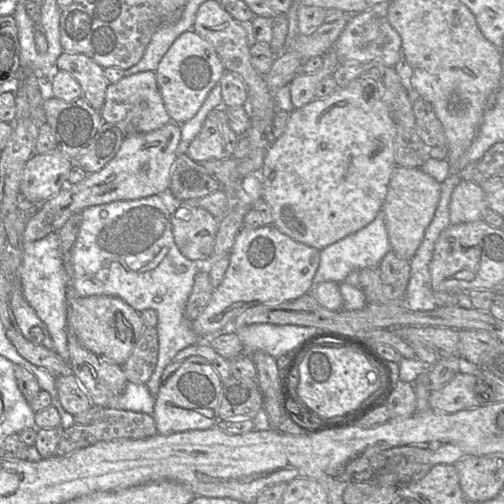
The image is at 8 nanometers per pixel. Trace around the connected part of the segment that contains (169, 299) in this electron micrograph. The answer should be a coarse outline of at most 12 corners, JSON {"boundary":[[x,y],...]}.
{"boundary":[[161,195],[81,212],[79,297],[157,312],[165,368],[200,342],[185,316],[202,264],[177,248]]}

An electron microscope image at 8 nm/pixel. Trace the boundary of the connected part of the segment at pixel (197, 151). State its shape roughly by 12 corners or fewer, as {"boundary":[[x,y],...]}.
{"boundary":[[226,108],[211,110],[186,154],[195,162],[232,157],[239,136]]}

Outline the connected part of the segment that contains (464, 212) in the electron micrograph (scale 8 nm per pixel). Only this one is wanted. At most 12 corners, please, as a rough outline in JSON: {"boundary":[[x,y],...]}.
{"boundary":[[462,180],[450,199],[450,224],[483,221],[486,192]]}

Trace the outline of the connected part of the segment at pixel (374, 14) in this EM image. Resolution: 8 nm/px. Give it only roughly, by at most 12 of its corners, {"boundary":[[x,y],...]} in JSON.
{"boundary":[[390,1],[353,14],[333,44],[339,63],[395,67]]}

